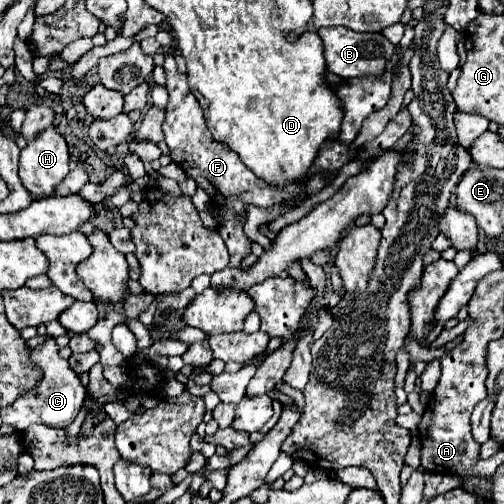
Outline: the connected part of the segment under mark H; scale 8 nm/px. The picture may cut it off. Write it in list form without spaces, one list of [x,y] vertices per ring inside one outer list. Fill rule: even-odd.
[[[54,126],[44,128],[20,154],[20,180],[36,198],[50,196],[68,170],[68,146]]]

